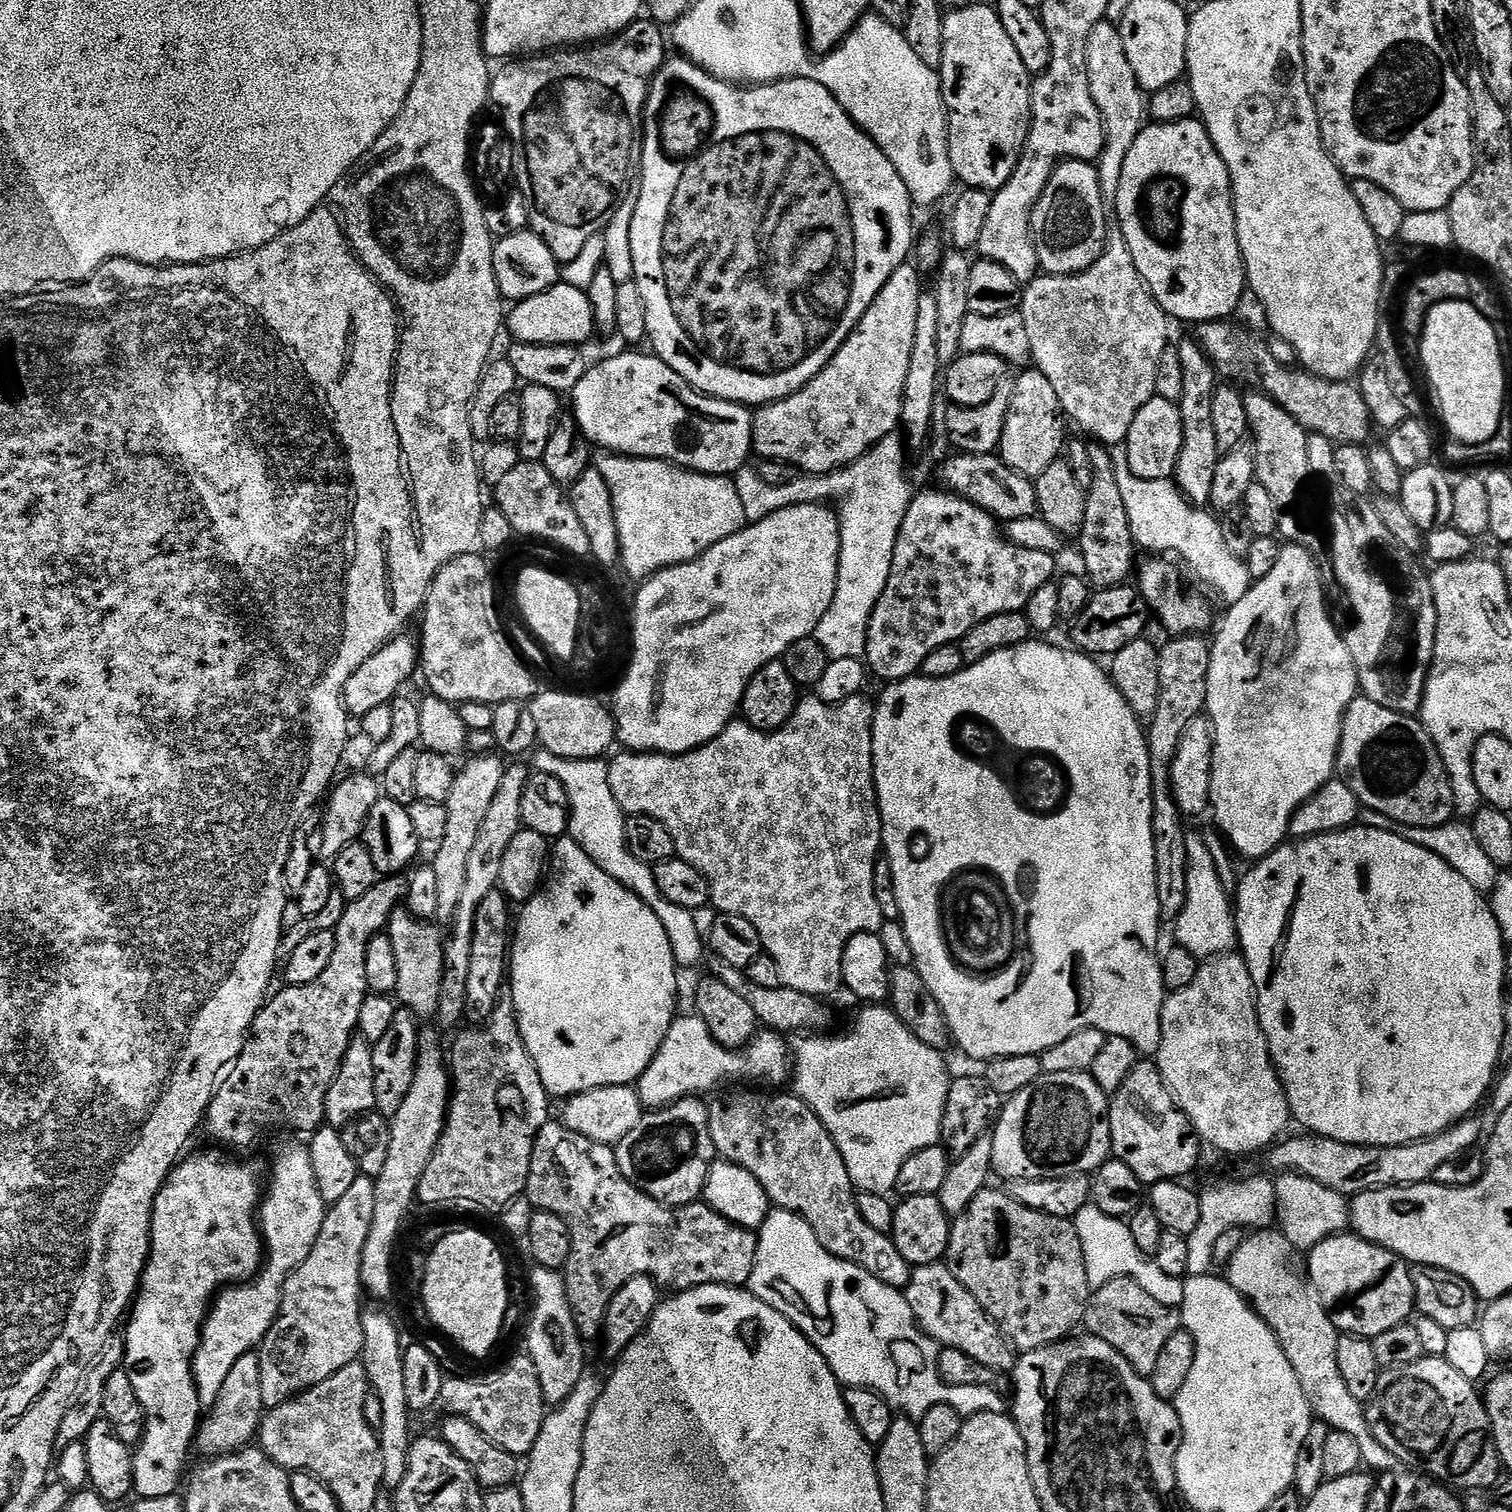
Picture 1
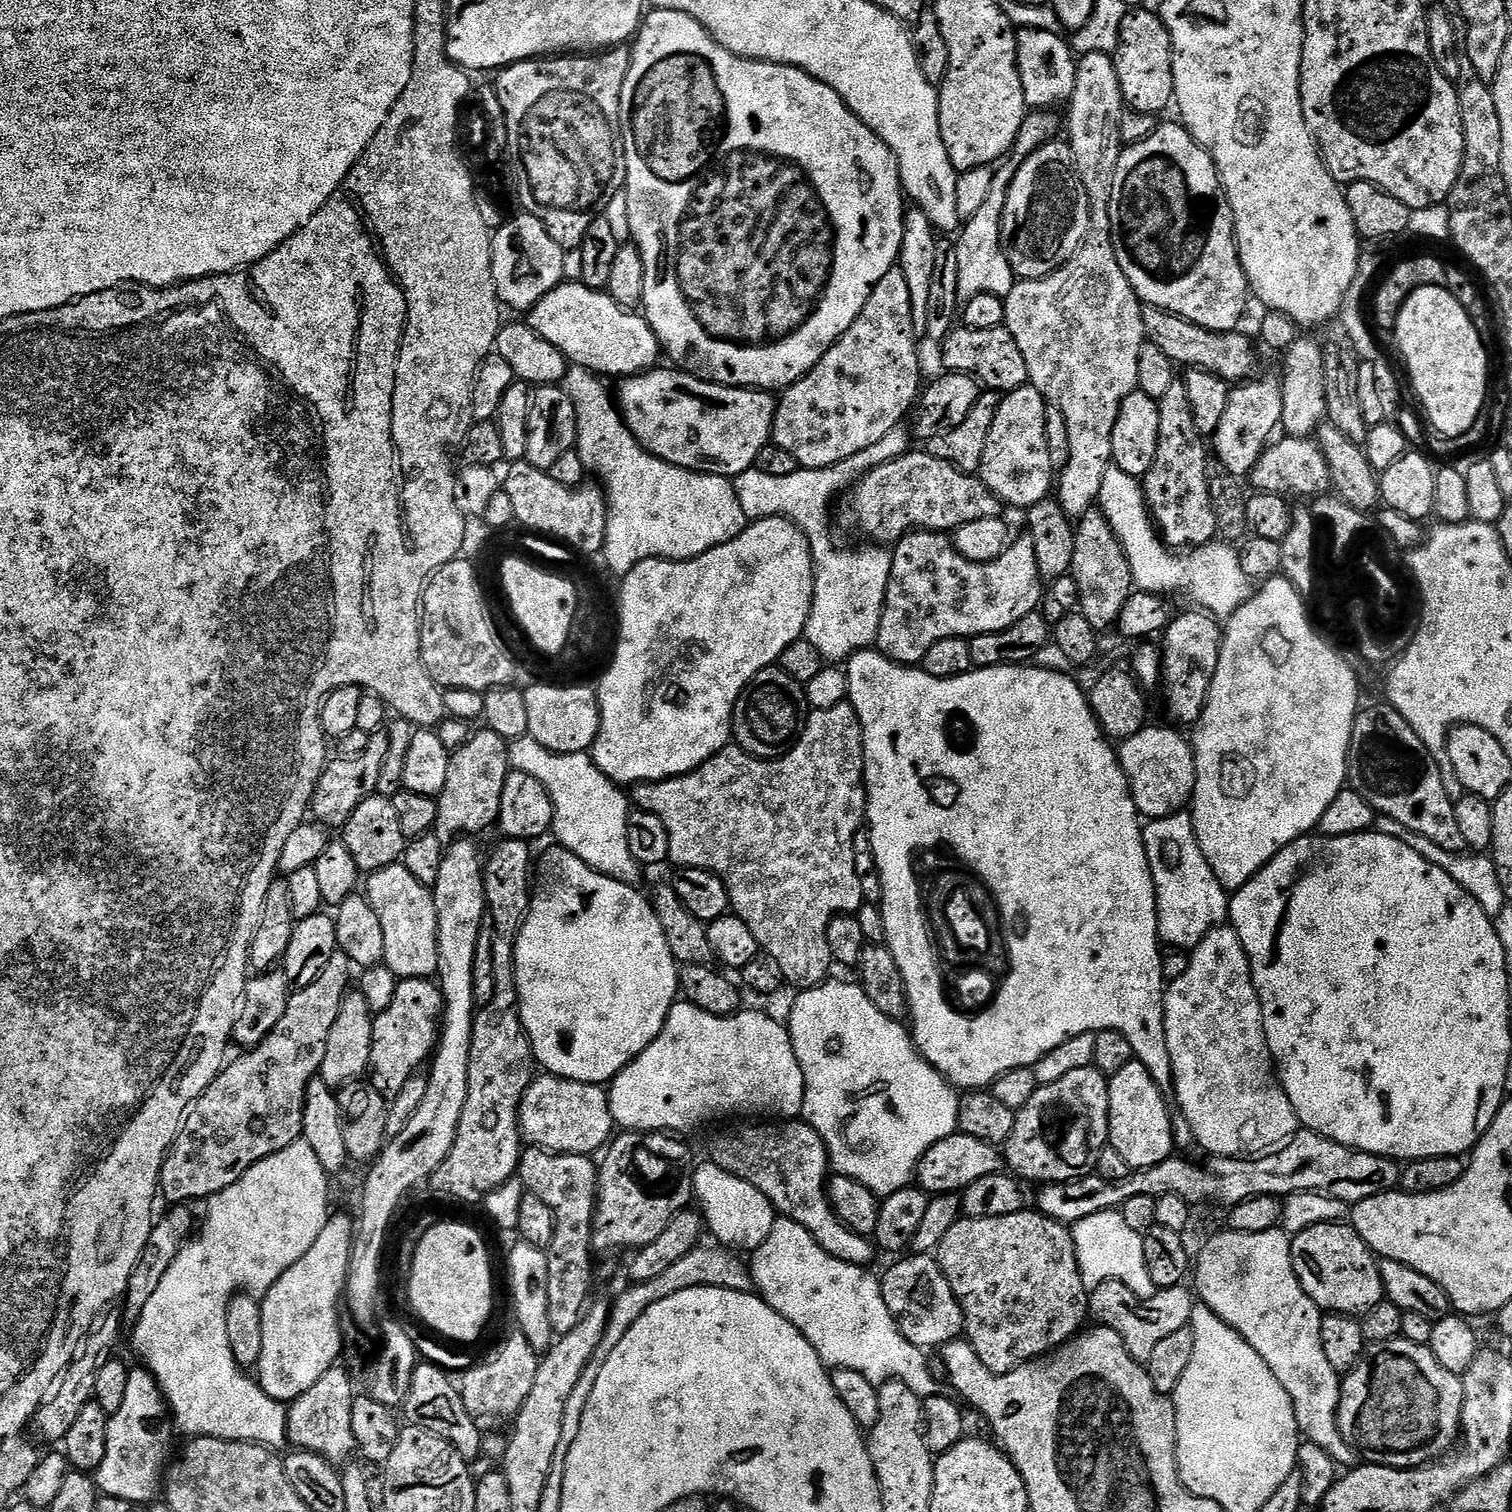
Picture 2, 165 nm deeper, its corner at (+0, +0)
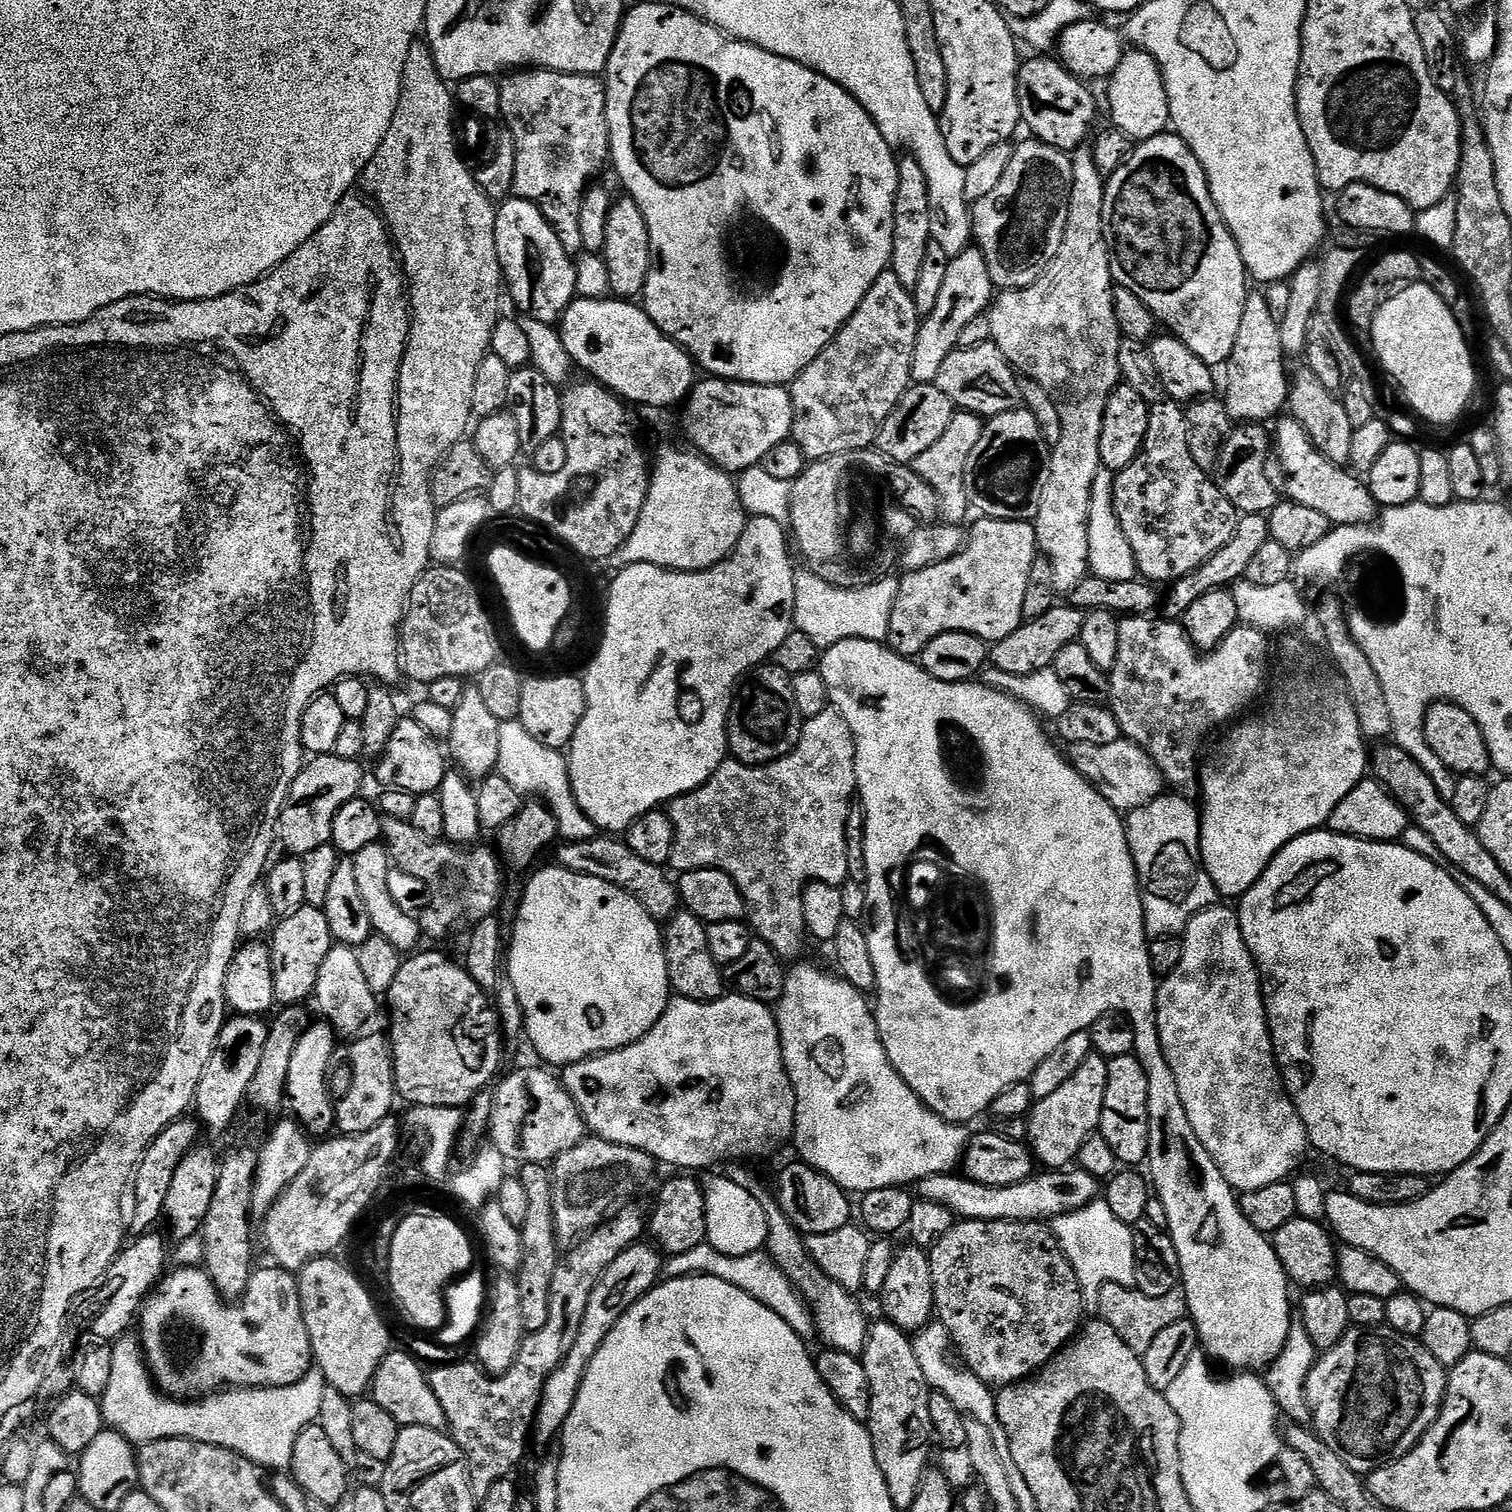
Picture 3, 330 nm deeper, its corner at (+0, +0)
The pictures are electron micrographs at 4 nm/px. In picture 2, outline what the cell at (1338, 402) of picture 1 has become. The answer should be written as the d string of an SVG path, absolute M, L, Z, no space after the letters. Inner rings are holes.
M1151 306L1144 308L1144 334L1147 343L1158 346L1158 350L1162 350L1162 354L1166 354L1166 358L1170 358L1173 364L1177 366L1185 364L1185 369L1188 370L1200 368L1204 372L1227 380L1232 386L1249 379L1257 371L1255 370L1257 345L1254 340L1252 345L1251 338L1243 336L1242 333L1240 330L1234 332L1206 330L1172 312L1163 312L1160 308Z

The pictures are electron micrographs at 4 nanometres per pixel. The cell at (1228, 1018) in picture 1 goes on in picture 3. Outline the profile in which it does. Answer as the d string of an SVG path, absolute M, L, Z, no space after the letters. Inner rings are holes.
M1209 906L1199 912L1182 933L1180 961L1174 971L1159 981L1156 989L1156 1021L1158 1022L1158 1038L1162 1042L1162 1050L1166 1062L1170 1062L1170 1070L1174 1070L1174 1082L1178 1082L1178 1098L1182 1098L1182 1107L1186 1109L1186 1118L1190 1118L1190 1126L1194 1126L1194 1134L1198 1134L1198 1142L1206 1146L1210 1158L1222 1170L1226 1182L1237 1193L1243 1194L1262 1190L1271 1184L1282 1183L1300 1164L1300 1159L1310 1152L1306 1126L1284 1089L1284 1077L1276 1064L1276 1051L1272 1045L1272 1035L1268 1029L1268 1016L1264 1012L1264 993L1260 991L1260 971L1252 961L1250 950L1242 938L1240 918L1235 911L1228 908Z

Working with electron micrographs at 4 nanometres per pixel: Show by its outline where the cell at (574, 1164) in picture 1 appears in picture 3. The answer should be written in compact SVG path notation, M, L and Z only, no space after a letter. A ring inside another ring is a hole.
M525 1163L518 1172L522 1186L526 1186L526 1222L520 1227L522 1238L522 1262L518 1273L518 1294L522 1298L522 1322L525 1333L542 1330L546 1318L550 1318L550 1286L554 1270L561 1259L556 1239L554 1214L552 1213L552 1178L545 1165Z

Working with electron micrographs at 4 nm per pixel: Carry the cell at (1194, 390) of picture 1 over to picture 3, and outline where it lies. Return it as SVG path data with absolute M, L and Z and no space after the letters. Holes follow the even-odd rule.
M1161 398L1149 407L1146 438L1140 453L1114 476L1114 510L1130 542L1139 575L1149 582L1175 582L1198 570L1230 538L1238 513L1215 479L1190 454L1186 442L1185 409L1171 398Z

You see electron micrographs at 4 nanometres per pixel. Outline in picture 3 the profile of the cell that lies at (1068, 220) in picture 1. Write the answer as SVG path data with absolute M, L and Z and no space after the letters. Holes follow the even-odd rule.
M1027 138L1012 149L1010 166L998 182L998 186L986 198L971 205L972 234L975 247L986 258L993 285L1000 290L1028 288L1048 268L1048 263L1062 246L1062 234L1066 234L1066 218L1072 189L1072 157L1059 152L1054 146L1035 138Z

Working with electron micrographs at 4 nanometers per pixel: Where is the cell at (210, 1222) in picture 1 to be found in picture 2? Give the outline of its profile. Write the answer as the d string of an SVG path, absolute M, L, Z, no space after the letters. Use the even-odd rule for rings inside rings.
M143 1366L133 1367L128 1373L126 1395L122 1406L117 1412L111 1413L108 1418L106 1458L102 1458L102 1466L97 1468L94 1473L97 1489L103 1495L126 1498L130 1502L141 1506L157 1499L156 1491L159 1488L161 1491L162 1477L165 1475L166 1465L170 1460L168 1451L172 1448L172 1432L174 1433L174 1428L170 1423L169 1416L168 1405L164 1403L164 1396L160 1392L152 1373Z

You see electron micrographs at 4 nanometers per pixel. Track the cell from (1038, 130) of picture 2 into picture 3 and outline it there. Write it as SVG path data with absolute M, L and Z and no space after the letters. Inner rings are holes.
M969 246L963 252L949 259L946 266L946 279L938 293L938 302L928 316L923 317L914 342L914 362L912 379L916 384L934 384L942 362L958 347L962 338L962 329L974 318L985 315L994 300L994 285L984 255L975 246Z

